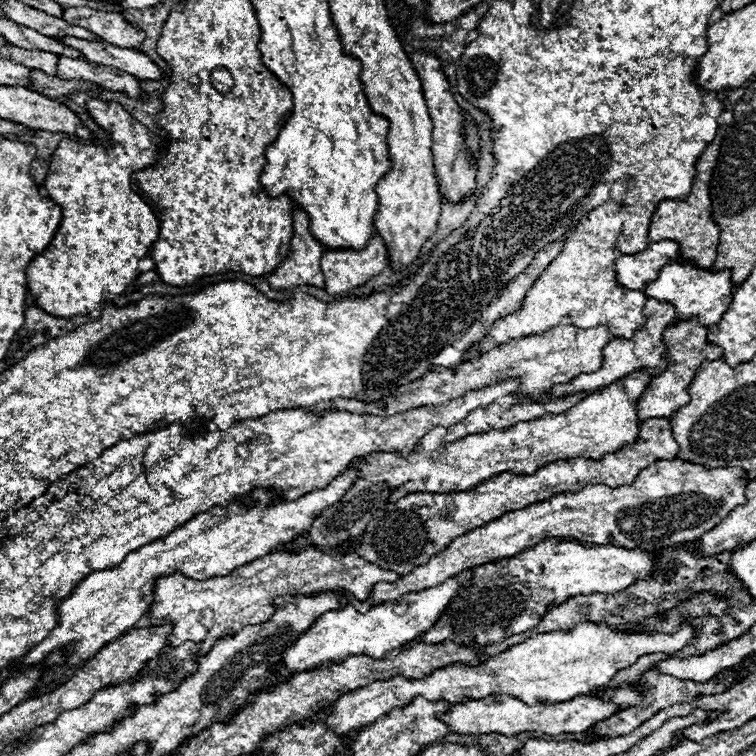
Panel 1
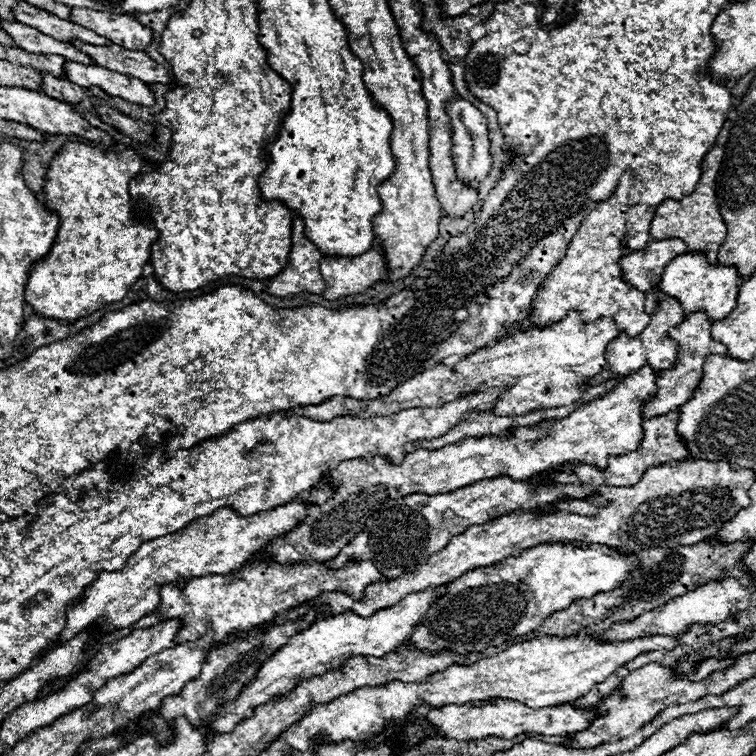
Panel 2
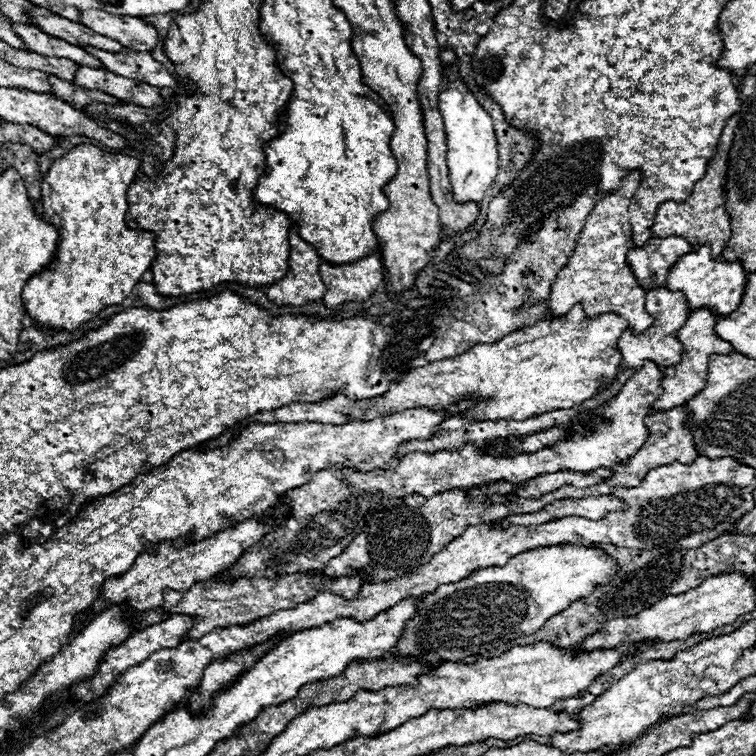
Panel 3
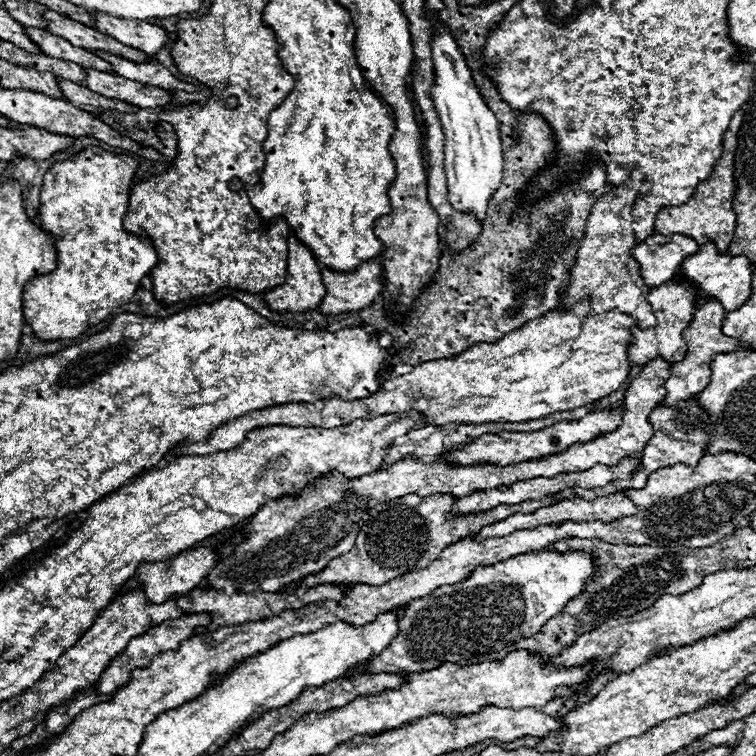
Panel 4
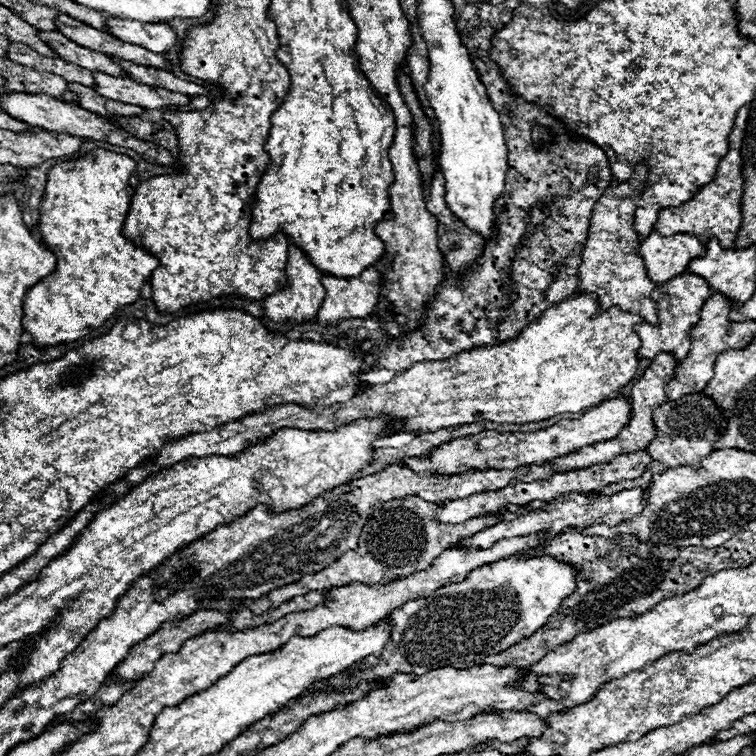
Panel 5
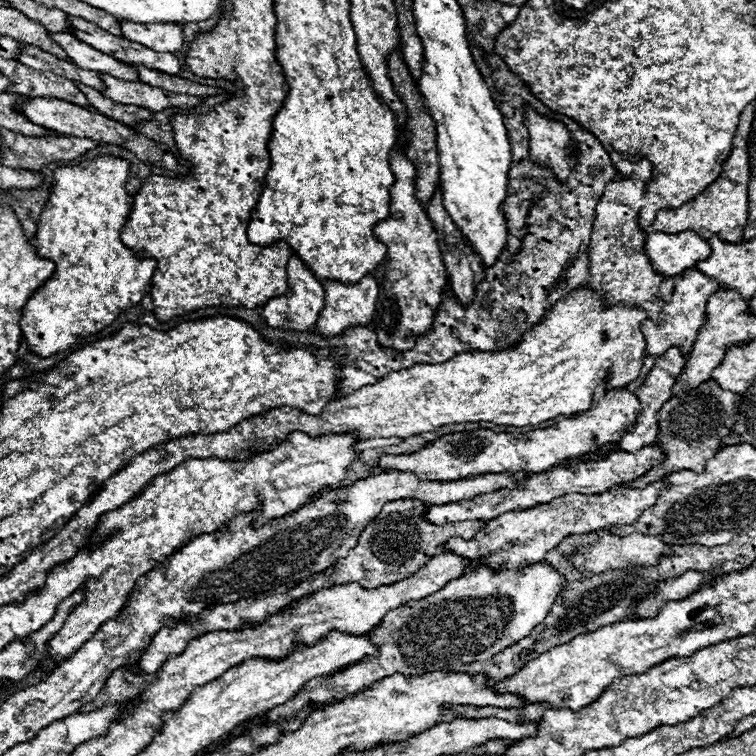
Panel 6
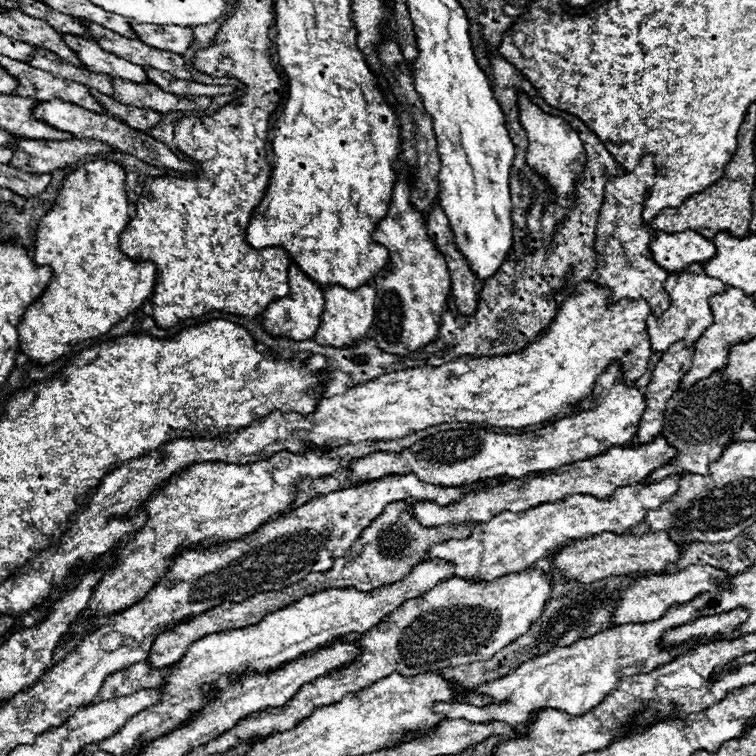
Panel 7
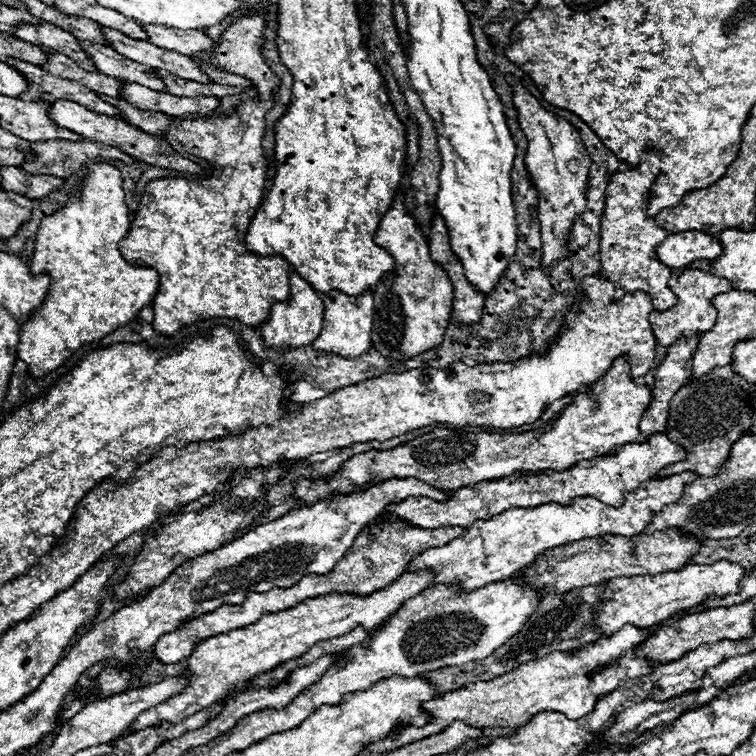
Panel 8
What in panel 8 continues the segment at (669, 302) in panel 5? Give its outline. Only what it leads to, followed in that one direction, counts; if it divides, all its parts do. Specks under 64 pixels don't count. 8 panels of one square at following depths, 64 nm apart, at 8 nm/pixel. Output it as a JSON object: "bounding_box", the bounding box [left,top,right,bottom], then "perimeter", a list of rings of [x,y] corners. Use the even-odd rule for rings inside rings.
{"bounding_box":[650,260,732,346],"perimeter":[[[702,260],[702,262],[692,262],[690,266],[684,266],[682,270],[672,270],[672,276],[668,280],[670,290],[676,294],[678,302],[664,310],[664,312],[652,312],[650,314],[650,326],[654,328],[656,334],[656,342],[658,346],[672,346],[676,342],[676,338],[680,336],[694,336],[694,334],[702,334],[706,330],[710,330],[714,326],[716,320],[716,308],[710,304],[710,300],[716,294],[722,292],[730,292],[732,284],[728,284],[728,280],[716,280],[716,276],[710,274],[710,262]]]}

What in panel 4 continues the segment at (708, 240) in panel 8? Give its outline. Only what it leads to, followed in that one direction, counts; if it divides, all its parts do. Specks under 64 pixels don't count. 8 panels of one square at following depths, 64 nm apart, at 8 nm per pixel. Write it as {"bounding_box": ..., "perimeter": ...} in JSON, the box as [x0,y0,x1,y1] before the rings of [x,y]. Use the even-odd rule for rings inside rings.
{"bounding_box":[632,234,698,288],"perimeter":[[[652,234],[652,238],[632,250],[632,258],[638,260],[640,276],[644,282],[654,288],[670,282],[676,276],[682,260],[694,252],[698,252],[698,244],[692,238],[680,234]]]}

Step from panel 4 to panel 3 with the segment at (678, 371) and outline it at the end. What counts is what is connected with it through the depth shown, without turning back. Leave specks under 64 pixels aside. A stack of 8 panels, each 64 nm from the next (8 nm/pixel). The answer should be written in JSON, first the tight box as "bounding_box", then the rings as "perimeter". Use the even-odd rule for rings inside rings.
{"bounding_box":[650,308,732,414],"perimeter":[[[706,308],[702,310],[696,310],[696,312],[690,312],[684,328],[678,330],[678,340],[682,342],[684,350],[682,350],[682,360],[676,364],[676,366],[670,366],[670,368],[664,368],[664,378],[660,382],[660,386],[664,388],[664,396],[660,396],[652,408],[650,408],[650,414],[652,412],[660,412],[660,410],[670,410],[674,406],[682,406],[686,404],[692,396],[696,396],[704,384],[706,384],[706,374],[708,374],[708,356],[710,354],[730,354],[732,352],[732,346],[730,344],[724,344],[724,340],[720,340],[714,332],[714,324],[716,324],[716,318],[718,316],[712,316],[712,312],[708,312]]]}

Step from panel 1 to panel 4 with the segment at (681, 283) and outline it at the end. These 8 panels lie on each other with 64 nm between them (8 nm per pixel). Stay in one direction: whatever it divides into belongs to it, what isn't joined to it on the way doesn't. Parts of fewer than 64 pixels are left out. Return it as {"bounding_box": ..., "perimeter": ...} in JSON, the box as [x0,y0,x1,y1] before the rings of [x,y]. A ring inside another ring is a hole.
{"bounding_box":[674,242,754,312],"perimeter":[[[706,242],[698,248],[698,252],[694,256],[688,256],[678,270],[678,276],[674,280],[680,278],[688,278],[690,282],[694,282],[698,286],[698,294],[696,294],[696,302],[708,302],[708,300],[718,300],[722,304],[722,308],[726,312],[738,310],[750,296],[750,282],[752,282],[752,272],[754,266],[748,262],[748,258],[744,256],[730,256],[730,254],[718,254],[716,246],[712,242]]]}

